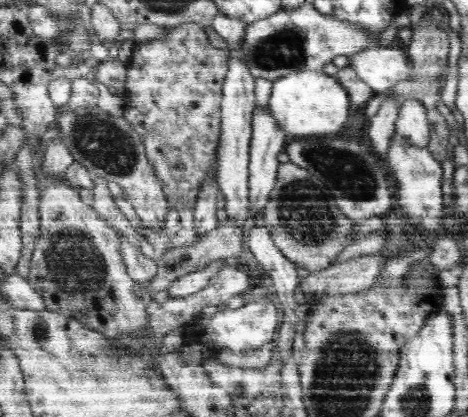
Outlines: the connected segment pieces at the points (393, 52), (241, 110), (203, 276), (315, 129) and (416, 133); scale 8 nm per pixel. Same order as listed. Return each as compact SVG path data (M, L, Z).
M372 47L352 52L348 56L350 68L375 93L394 87L400 80L408 80L408 59L400 48Z
M220 12L212 20L212 28L226 41L228 50L231 52L228 77L222 88L221 138L219 139L218 164L216 165L216 182L224 194L227 220L233 222L235 226L248 225L245 220L250 209L250 201L247 196L249 194L249 154L253 133L253 110L256 104L255 79L251 78L250 70L247 70L246 64L240 61L242 58L240 42L242 42L245 27L244 22L225 16Z
M218 259L209 262L204 268L189 272L184 276L171 282L171 286L167 288L170 297L183 298L198 293L208 286L210 278L220 272L224 266L229 266L226 259Z
M295 71L283 78L272 80L272 93L267 104L267 112L274 117L275 124L292 136L312 136L331 134L344 128L353 115L354 108L347 91L337 78L327 76L322 71Z
M405 101L405 104L400 106L395 128L398 135L409 139L413 146L426 148L429 142L429 128L424 105L418 101Z

